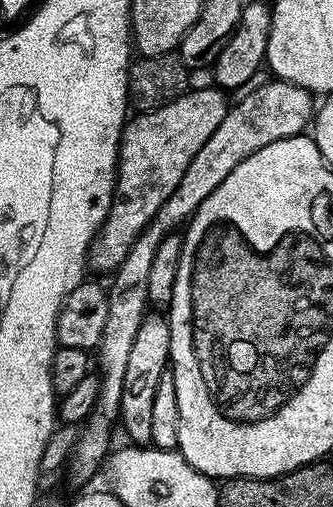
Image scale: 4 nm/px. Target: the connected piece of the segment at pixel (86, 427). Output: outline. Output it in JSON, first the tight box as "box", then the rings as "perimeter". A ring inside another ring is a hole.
{"box":[68,79,316,484],"perimeter":[[[271,79],[263,82],[261,86],[244,102],[227,107],[224,122],[216,126],[216,134],[204,142],[204,146],[188,162],[188,170],[184,170],[184,178],[180,178],[180,186],[172,190],[168,202],[156,210],[154,217],[148,222],[148,226],[136,238],[132,250],[120,262],[120,266],[112,273],[114,281],[108,284],[108,318],[104,327],[103,338],[96,349],[100,371],[100,394],[96,398],[96,406],[92,414],[81,425],[77,433],[74,451],[68,459],[70,476],[78,484],[86,484],[94,476],[98,467],[103,467],[104,461],[111,455],[110,435],[119,423],[118,407],[120,406],[120,390],[124,390],[124,369],[128,366],[128,357],[136,334],[140,331],[140,322],[148,315],[148,273],[151,271],[156,250],[164,242],[166,236],[175,230],[181,229],[194,215],[194,211],[256,150],[268,146],[268,142],[280,142],[280,138],[292,138],[303,135],[311,123],[316,112],[316,100],[305,88],[289,84],[287,80]]]}

